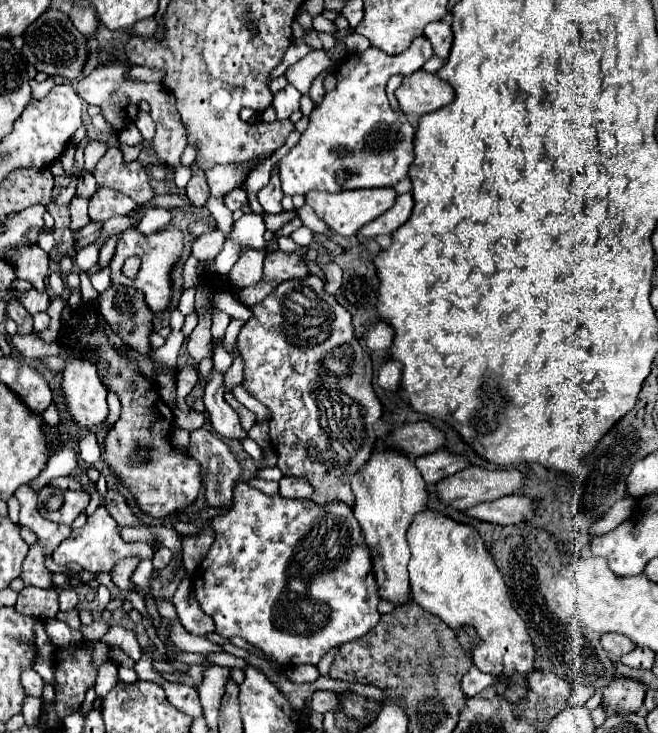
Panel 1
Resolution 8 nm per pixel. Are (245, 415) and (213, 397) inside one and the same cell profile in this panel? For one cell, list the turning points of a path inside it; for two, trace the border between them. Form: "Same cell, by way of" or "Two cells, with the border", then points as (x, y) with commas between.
Two cells, with the border (226, 392), (224, 394), (226, 402), (237, 412), (237, 415), (240, 419), (241, 427), (247, 431)

